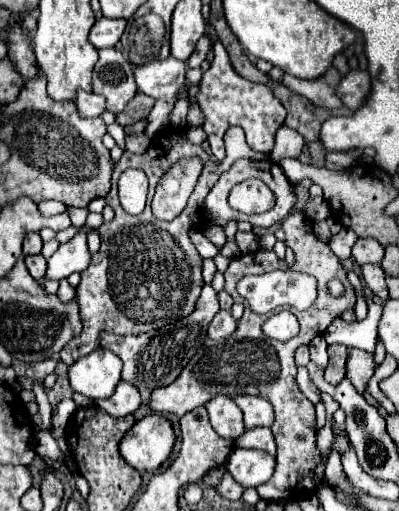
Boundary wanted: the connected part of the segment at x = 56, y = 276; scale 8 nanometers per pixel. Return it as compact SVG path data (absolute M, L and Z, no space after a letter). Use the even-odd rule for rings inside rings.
M78 230L78 234L68 240L66 244L60 244L60 248L56 250L56 254L48 260L48 270L44 280L52 278L52 280L60 280L70 276L72 272L82 272L88 268L90 264L90 252L88 252L88 244L86 244L86 232Z

